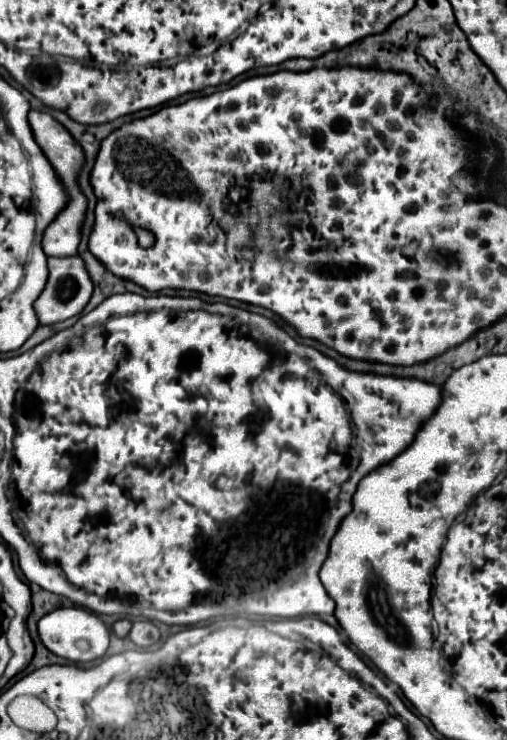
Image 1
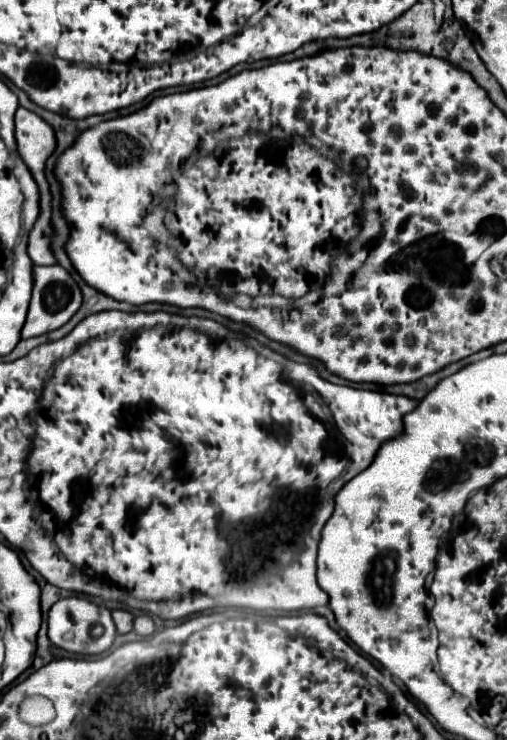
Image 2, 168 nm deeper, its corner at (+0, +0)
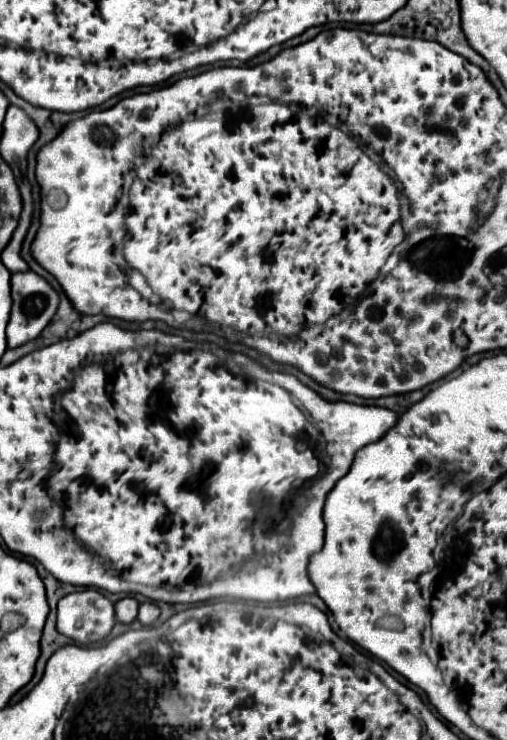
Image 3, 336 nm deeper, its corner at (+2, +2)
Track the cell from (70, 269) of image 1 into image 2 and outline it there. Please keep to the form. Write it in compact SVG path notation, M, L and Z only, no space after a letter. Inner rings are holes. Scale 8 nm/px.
M59 265L35 267L33 269L33 293L31 293L25 325L21 329L21 339L37 337L41 333L51 333L59 329L75 315L79 307L81 307L81 291L65 269L61 269Z

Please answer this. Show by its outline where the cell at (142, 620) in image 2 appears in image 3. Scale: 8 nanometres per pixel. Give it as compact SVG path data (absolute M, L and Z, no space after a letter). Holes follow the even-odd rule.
M145 601L145 603L139 607L137 619L139 619L143 625L151 625L157 617L159 617L159 609L157 609L157 605L153 605L151 601Z

